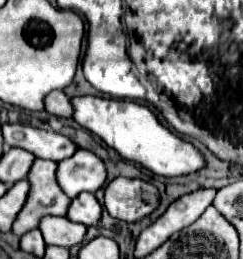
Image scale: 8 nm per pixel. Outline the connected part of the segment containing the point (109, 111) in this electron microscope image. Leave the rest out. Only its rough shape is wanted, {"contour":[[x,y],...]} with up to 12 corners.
{"contour":[[71,97],[73,119],[123,159],[157,175],[203,155],[147,105]]}

